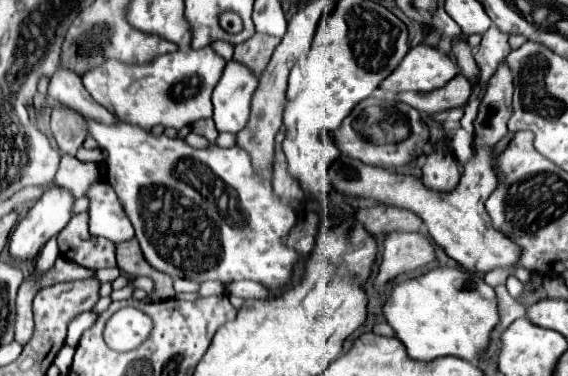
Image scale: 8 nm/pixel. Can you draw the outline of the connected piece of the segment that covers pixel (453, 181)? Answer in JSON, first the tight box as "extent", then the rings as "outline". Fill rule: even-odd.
{"extent":[423,148,459,192],"outline":[[[443,148],[439,152],[431,152],[423,162],[423,184],[429,190],[437,192],[449,192],[459,182],[459,162],[455,162],[449,154],[443,154]]]}

